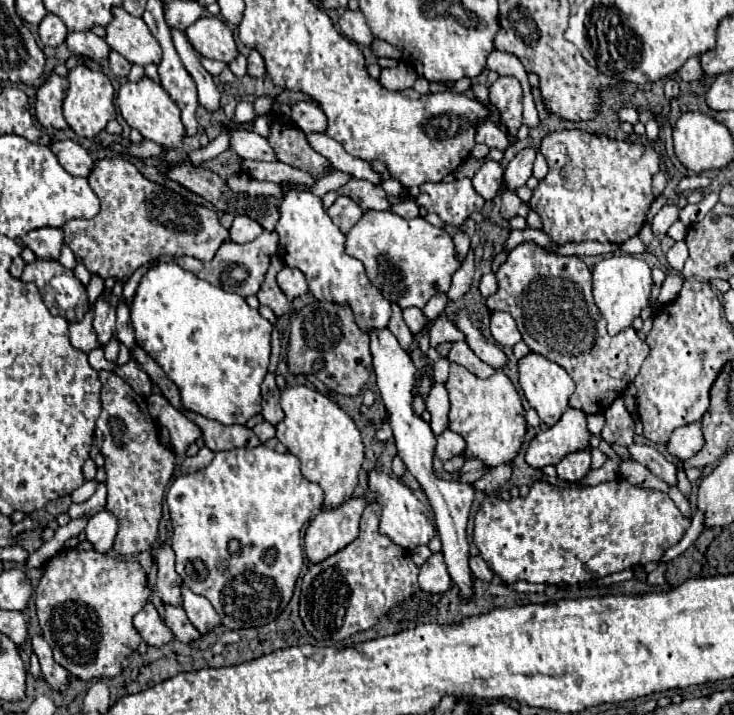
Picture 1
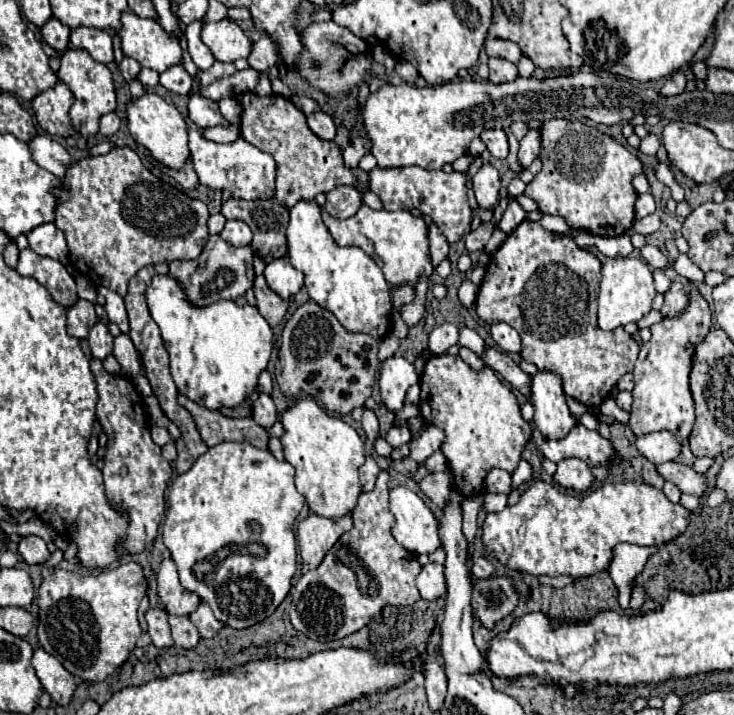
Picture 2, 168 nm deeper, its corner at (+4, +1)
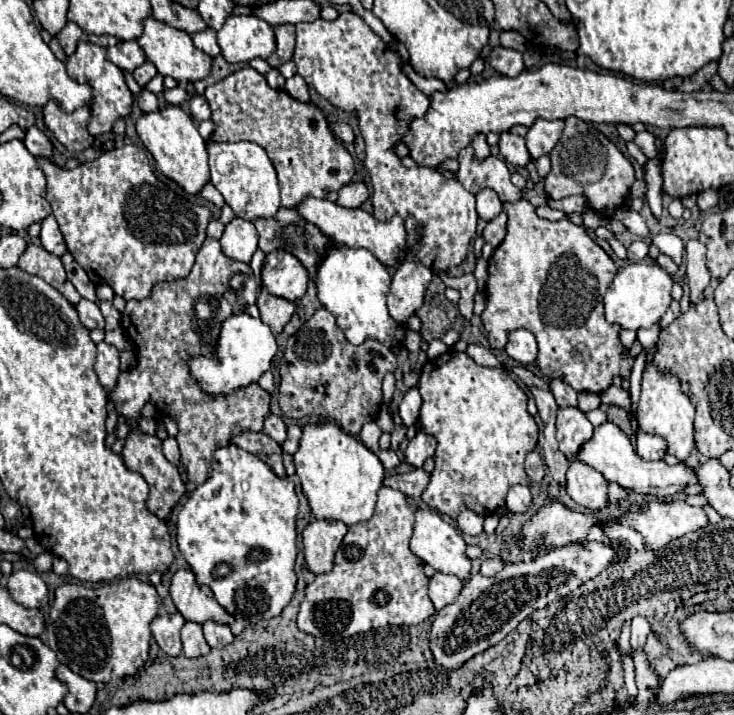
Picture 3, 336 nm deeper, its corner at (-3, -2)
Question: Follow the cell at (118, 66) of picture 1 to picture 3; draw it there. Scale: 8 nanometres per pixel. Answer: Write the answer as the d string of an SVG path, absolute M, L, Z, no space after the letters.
M144 61L140 67L136 67L136 69L132 71L132 75L134 75L134 79L136 79L136 83L138 83L140 87L144 87L156 73L158 73L158 71L156 71L156 67L154 67L150 61Z

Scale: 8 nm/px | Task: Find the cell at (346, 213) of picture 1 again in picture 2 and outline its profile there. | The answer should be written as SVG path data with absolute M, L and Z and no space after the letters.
M337 186L327 194L325 210L337 218L351 218L361 206L361 192L353 186Z

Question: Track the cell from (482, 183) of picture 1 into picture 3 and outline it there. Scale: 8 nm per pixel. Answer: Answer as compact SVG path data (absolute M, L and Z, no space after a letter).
M482 189L476 195L476 211L478 211L478 217L484 219L484 221L490 221L490 219L498 217L500 211L502 211L502 201L498 199L496 191Z

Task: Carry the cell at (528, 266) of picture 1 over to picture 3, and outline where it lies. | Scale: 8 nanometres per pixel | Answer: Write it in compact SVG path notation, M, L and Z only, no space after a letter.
M524 199L504 203L502 209L508 213L508 233L488 261L490 277L486 283L486 309L482 313L490 347L504 349L508 333L524 327L532 331L538 341L536 367L548 379L560 379L578 393L588 391L596 395L606 391L616 375L630 379L634 357L620 341L622 327L608 325L604 319L604 293L616 275L612 259L590 239L586 227L578 227L570 221L540 219L534 207Z

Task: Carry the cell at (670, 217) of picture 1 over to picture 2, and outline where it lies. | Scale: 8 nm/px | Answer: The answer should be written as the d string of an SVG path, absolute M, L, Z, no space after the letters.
M649 214L645 218L635 218L633 228L629 228L627 234L629 236L631 234L643 234L643 236L647 236L647 234L653 234L657 228L659 228L659 216L657 214Z

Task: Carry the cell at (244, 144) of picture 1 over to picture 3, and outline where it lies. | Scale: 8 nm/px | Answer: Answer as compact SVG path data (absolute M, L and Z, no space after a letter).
M194 95L194 99L190 101L190 113L192 113L194 121L198 121L198 123L210 119L210 115L212 115L210 105L208 105L208 101L202 95Z

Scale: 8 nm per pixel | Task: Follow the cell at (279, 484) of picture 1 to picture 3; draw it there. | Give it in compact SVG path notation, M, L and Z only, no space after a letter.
M226 445L220 447L214 457L212 457L212 469L210 469L210 477L202 483L196 485L190 493L188 493L188 501L184 503L182 511L178 513L178 523L176 523L176 543L178 549L182 553L182 557L188 561L190 571L196 577L198 585L206 585L210 587L210 591L214 593L214 597L218 599L218 603L232 615L232 617L244 617L250 625L256 625L258 621L264 619L272 619L278 617L282 613L282 609L290 603L290 599L294 597L296 591L296 555L298 555L298 545L296 545L296 517L298 517L298 495L296 495L296 483L292 477L278 477L262 459L258 459L256 455L236 447L236 445Z

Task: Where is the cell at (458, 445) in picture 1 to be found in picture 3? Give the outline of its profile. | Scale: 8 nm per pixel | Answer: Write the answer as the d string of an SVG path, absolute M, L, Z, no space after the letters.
M418 431L418 433L414 435L414 439L410 439L408 449L404 451L406 463L410 463L410 465L414 465L414 467L422 467L422 463L424 463L428 457L434 455L436 445L438 445L438 443L436 443L436 439L434 439L432 435Z

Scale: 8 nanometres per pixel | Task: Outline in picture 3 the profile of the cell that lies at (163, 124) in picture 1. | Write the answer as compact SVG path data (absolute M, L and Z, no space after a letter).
M170 105L166 109L158 109L154 113L144 113L136 121L136 131L144 147L152 153L156 169L164 173L168 179L176 181L186 193L200 193L204 183L208 183L208 153L206 141L200 137L198 127L178 105Z

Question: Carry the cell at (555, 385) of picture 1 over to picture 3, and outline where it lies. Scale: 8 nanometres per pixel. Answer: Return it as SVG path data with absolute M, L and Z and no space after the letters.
M558 407L556 413L556 439L560 451L570 459L584 441L592 437L594 427L578 407Z

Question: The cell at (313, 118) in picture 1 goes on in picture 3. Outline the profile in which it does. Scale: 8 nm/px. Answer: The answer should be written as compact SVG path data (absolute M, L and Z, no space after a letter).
M332 123L332 133L334 133L334 137L338 137L342 143L354 141L354 133L352 133L352 129L350 129L348 123Z

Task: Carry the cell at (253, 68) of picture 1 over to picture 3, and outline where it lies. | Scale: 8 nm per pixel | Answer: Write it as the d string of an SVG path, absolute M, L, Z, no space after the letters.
M278 25L276 33L276 51L266 59L272 69L278 69L282 63L292 59L294 53L294 25Z

